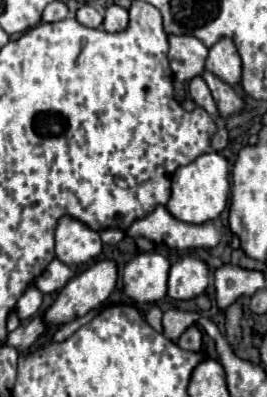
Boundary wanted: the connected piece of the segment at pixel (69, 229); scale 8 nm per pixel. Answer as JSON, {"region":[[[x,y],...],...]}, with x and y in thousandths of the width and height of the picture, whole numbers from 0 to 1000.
{"region":[[[266,547],[221,557],[206,577],[206,642],[243,668],[311,668],[356,652],[378,627],[386,612],[363,582]]]}

